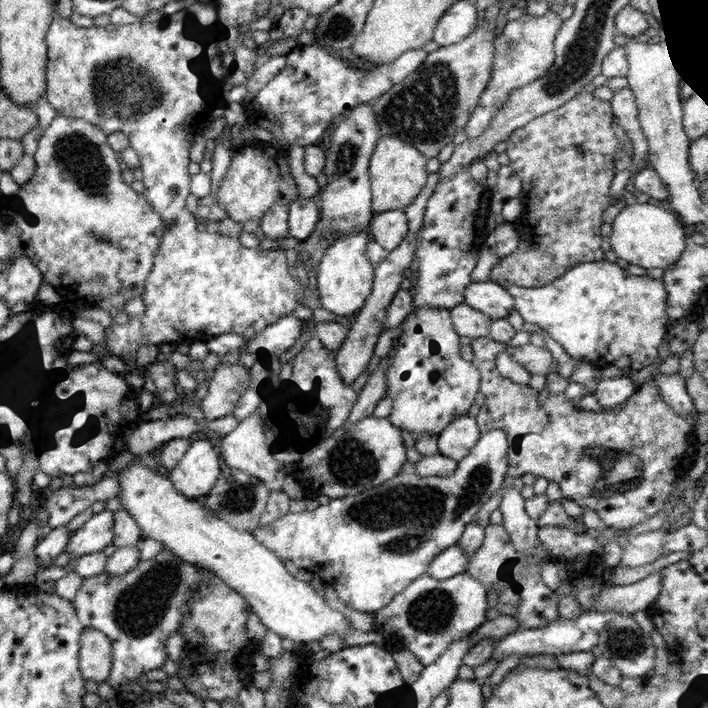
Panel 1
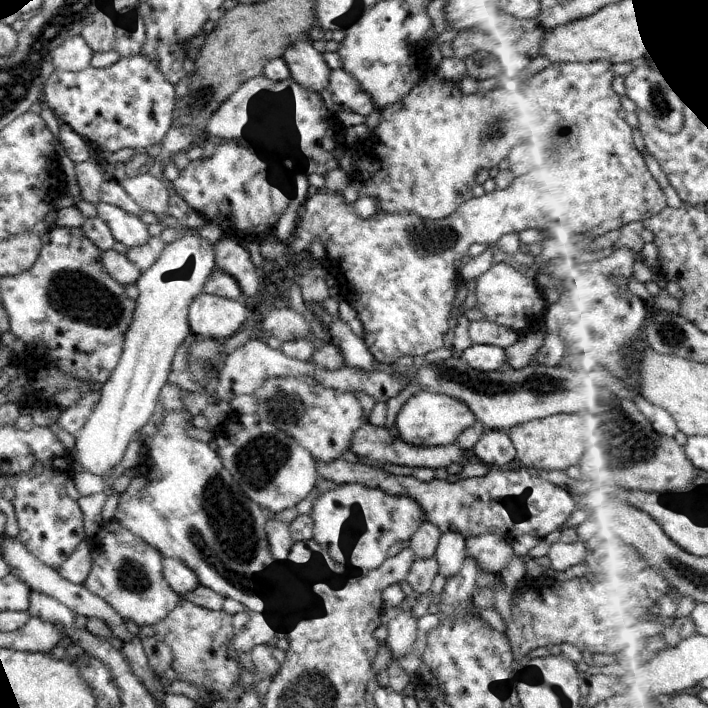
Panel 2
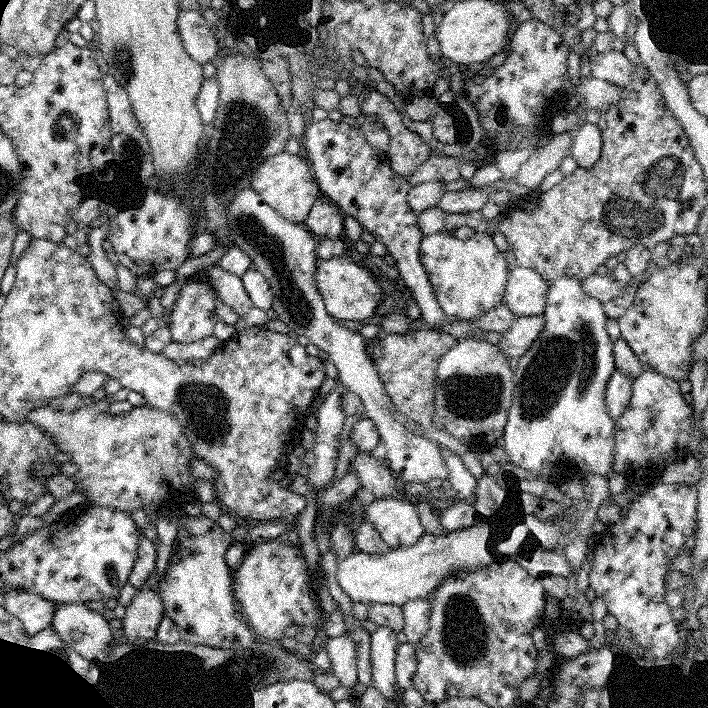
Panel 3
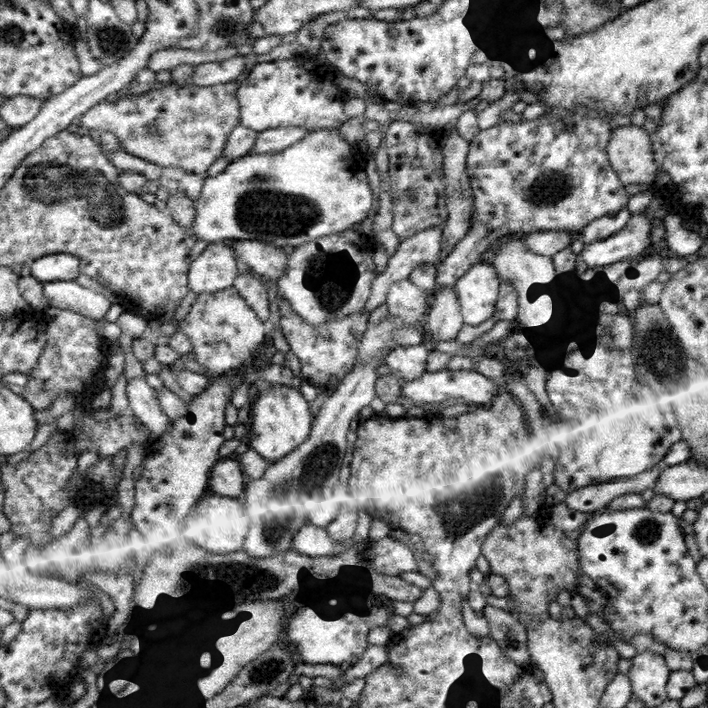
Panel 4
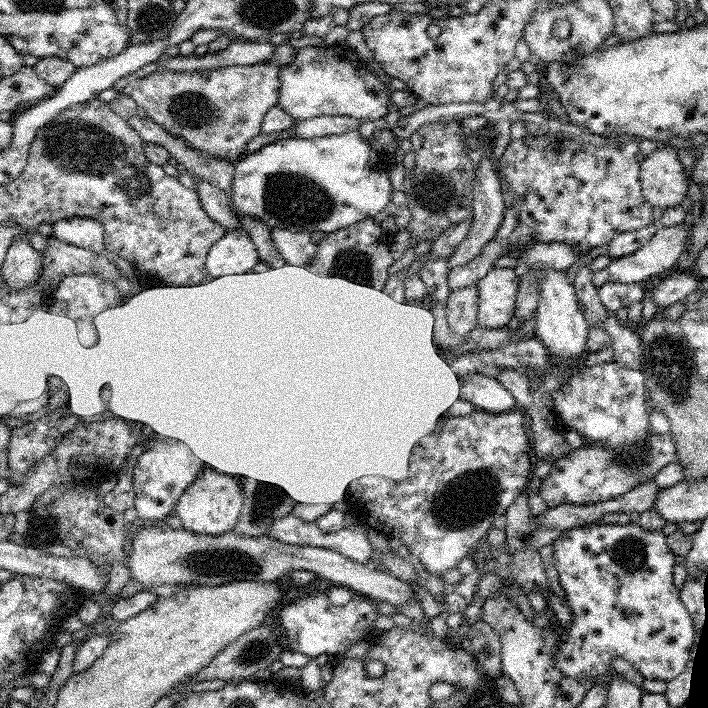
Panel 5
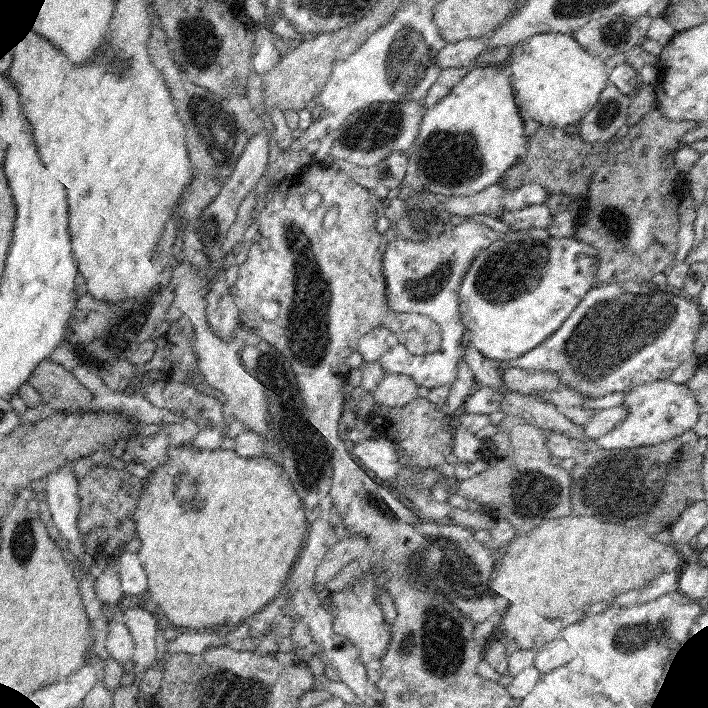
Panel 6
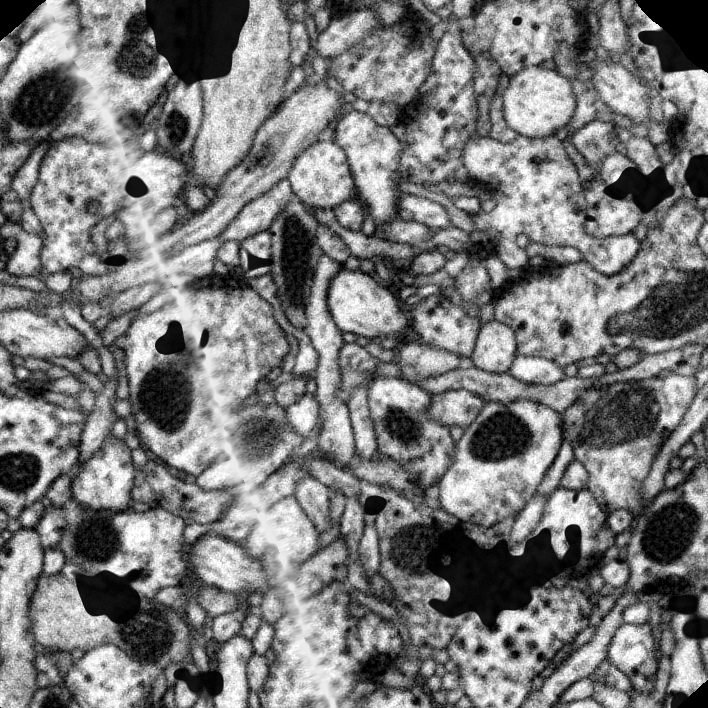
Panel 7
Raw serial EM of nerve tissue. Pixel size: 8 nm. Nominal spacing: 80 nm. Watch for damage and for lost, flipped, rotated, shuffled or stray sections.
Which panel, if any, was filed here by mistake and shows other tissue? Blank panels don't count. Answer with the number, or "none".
6

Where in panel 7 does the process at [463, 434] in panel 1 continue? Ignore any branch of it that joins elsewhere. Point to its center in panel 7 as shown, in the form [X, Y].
[494, 351]

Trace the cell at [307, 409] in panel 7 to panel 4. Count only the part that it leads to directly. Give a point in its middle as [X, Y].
[409, 363]

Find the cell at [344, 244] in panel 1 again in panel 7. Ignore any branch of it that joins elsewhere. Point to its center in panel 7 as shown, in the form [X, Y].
[356, 304]

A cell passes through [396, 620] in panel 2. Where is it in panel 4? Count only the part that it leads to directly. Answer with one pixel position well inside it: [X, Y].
[66, 296]

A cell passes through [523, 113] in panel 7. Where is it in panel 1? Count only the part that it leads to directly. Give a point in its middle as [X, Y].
[650, 236]

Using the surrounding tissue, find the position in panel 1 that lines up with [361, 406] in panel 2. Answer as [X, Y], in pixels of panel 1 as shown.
[319, 349]

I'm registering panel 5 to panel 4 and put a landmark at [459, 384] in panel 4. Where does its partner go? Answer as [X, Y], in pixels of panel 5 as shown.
[469, 385]

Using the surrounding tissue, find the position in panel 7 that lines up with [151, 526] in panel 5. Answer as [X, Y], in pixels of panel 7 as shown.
[343, 116]

